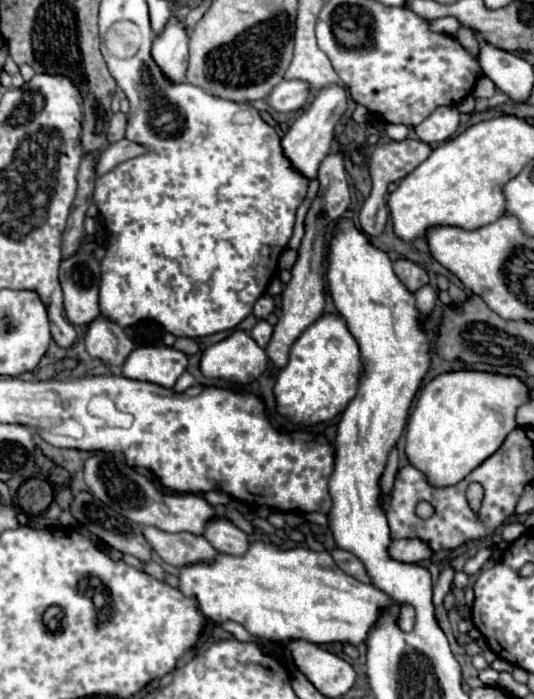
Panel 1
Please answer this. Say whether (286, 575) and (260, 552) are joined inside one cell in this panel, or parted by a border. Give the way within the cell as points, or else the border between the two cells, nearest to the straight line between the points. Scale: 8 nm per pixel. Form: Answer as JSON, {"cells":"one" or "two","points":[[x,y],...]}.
{"cells":"one","points":[[282,576]]}

